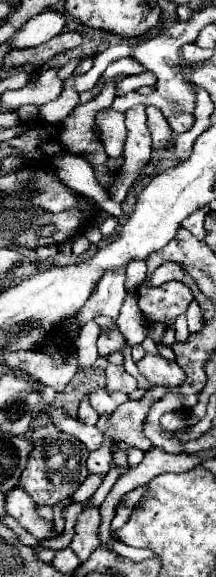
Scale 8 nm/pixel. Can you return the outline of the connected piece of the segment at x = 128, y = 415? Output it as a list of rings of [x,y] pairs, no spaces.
[[[149,389],[145,391],[141,401],[127,401],[123,403],[111,417],[109,417],[109,429],[105,431],[105,437],[109,437],[115,443],[127,443],[131,447],[137,447],[141,451],[149,451],[153,445],[143,433],[143,423],[147,419],[147,413],[151,405],[165,395],[165,389]]]

